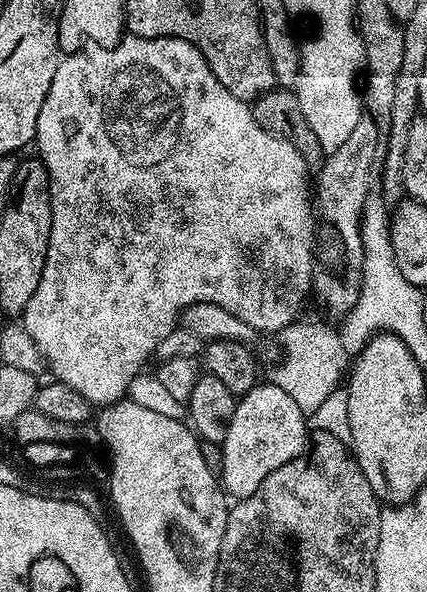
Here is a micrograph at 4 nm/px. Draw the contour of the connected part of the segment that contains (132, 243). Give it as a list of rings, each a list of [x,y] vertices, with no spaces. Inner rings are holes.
[[[127,36],[116,46],[87,46],[76,54],[60,57],[45,104],[41,104],[41,116],[37,116],[34,145],[39,146],[37,157],[45,164],[49,176],[51,231],[45,268],[37,292],[33,292],[33,300],[29,300],[22,312],[21,325],[43,353],[49,374],[51,370],[50,377],[85,396],[92,407],[110,406],[126,395],[129,380],[146,367],[143,365],[147,357],[154,355],[161,340],[177,327],[179,315],[194,302],[217,304],[217,308],[225,308],[225,312],[233,312],[237,320],[249,324],[252,332],[264,330],[271,335],[300,317],[299,309],[307,298],[311,273],[315,270],[316,215],[313,213],[313,182],[310,177],[307,179],[309,167],[289,140],[269,133],[253,120],[251,106],[233,96],[233,92],[213,76],[203,53],[193,44],[180,38]]]

